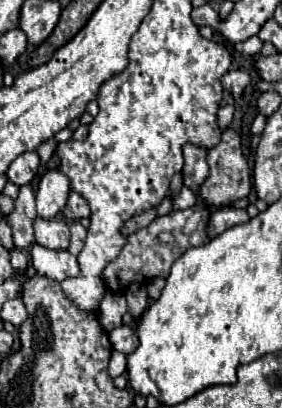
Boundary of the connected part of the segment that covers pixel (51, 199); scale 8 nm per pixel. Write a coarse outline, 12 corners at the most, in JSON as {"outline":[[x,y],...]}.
{"outline":[[48,169],[36,193],[36,211],[56,217],[68,199],[70,179]]}

